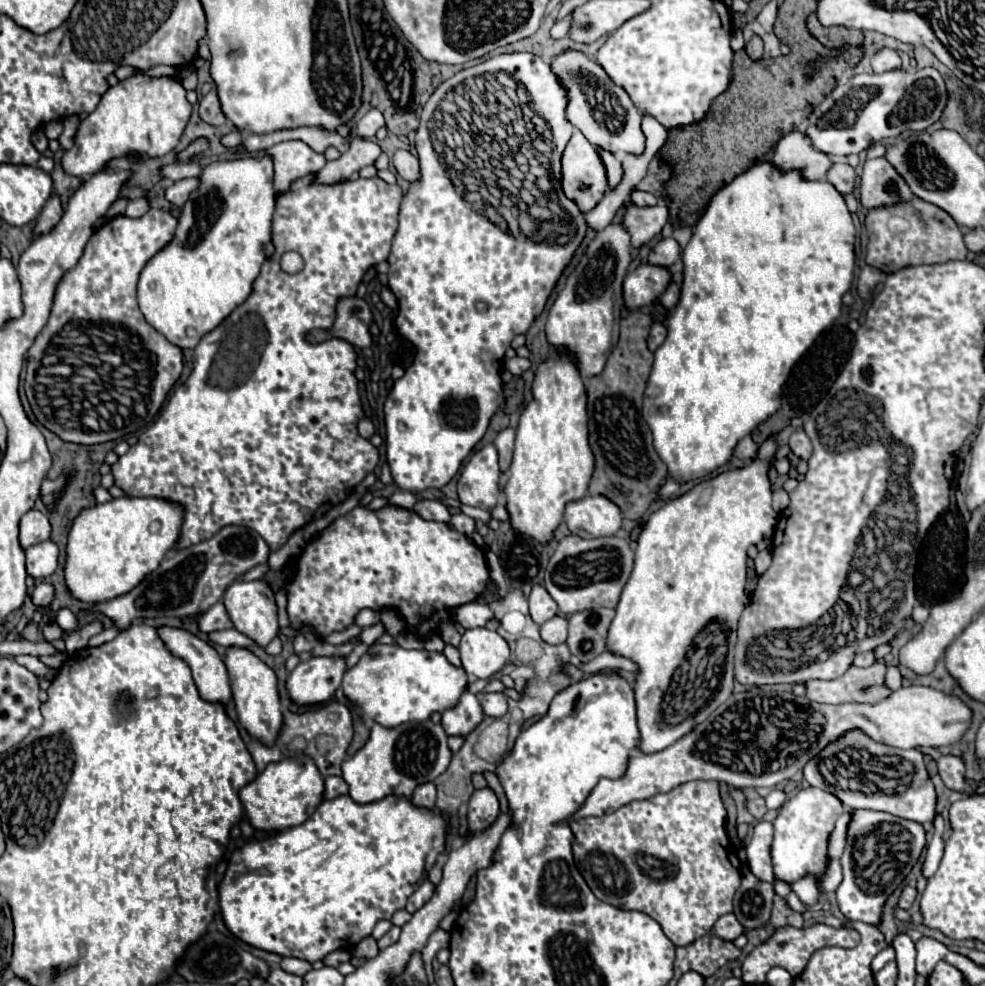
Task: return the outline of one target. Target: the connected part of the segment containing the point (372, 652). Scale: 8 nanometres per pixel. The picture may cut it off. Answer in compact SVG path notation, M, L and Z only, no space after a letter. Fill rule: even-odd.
M374 644L360 662L344 674L342 690L354 700L362 718L372 718L382 726L400 726L412 720L428 720L432 712L454 706L468 686L462 668L452 666L444 654L428 650L404 650L398 644Z

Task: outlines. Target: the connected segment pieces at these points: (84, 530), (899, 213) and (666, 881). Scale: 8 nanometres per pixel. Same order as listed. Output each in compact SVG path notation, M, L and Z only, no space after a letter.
M124 496L84 508L68 532L66 546L64 580L72 598L96 604L114 600L136 588L144 576L158 568L164 554L174 548L180 524L182 508L160 498Z
M914 198L912 202L876 208L866 216L868 246L866 246L866 264L882 270L884 274L898 272L906 266L918 264L938 264L948 260L966 260L968 248L964 244L958 224L942 208Z
M692 780L692 782L680 784L678 788L672 788L670 792L656 794L656 796L646 798L646 800L630 802L630 804L622 806L620 810L612 812L612 814L604 814L604 816L598 816L598 818L574 820L574 822L570 822L570 828L572 828L572 834L574 834L574 842L572 842L574 862L576 862L578 870L582 872L586 884L594 892L594 896L602 902L608 902L608 904L624 908L624 910L646 912L648 916L652 916L662 926L664 934L676 946L686 946L686 944L692 944L694 940L706 936L720 916L732 912L732 898L734 898L734 894L738 890L738 884L740 884L740 860L738 860L736 850L732 848L732 844L728 840L728 834L726 834L726 808L724 808L724 802L720 798L720 788L718 788L716 780Z

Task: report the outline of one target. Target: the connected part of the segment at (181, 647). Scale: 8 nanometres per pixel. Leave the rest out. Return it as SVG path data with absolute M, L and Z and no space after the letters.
M160 628L158 630L160 638L166 642L166 648L170 652L174 652L176 656L180 656L182 660L186 660L186 664L192 668L192 676L194 682L198 686L200 698L212 704L230 704L232 702L232 694L230 694L230 684L228 684L228 674L226 674L226 666L222 662L222 658L218 656L218 652L206 644L204 640L200 640L198 636L186 632L186 630L174 630L174 628Z

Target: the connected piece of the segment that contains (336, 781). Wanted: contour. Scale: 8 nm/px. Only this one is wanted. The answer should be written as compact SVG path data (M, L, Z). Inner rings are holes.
M328 776L324 782L326 790L324 790L324 798L336 798L342 794L348 794L348 784L342 780L342 776Z

